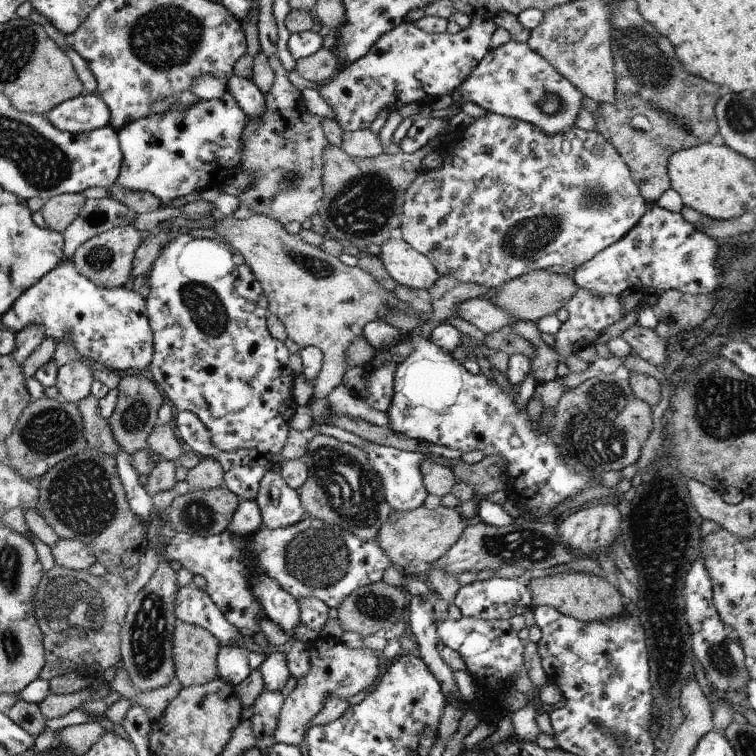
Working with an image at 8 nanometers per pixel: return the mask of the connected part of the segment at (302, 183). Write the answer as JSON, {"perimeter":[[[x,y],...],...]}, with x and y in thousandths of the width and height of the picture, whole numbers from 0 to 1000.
{"perimeter":[[[365,70],[356,77],[357,87],[364,95],[364,104],[357,122],[351,127],[352,148],[344,157],[329,157],[323,172],[321,202],[316,225],[328,226],[335,233],[335,243],[313,261],[316,274],[307,284],[323,291],[333,284],[360,287],[374,298],[381,294],[402,294],[421,283],[423,267],[429,262],[427,249],[427,198],[437,192],[426,173],[426,155],[407,148],[393,119],[381,104],[381,94]]]}

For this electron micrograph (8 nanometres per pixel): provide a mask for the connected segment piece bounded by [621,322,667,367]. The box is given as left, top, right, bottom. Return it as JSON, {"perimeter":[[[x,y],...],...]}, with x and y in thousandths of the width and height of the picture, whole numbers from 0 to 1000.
{"perimeter":[[[844,426],[828,435],[821,443],[847,474],[868,485],[876,484],[881,474],[881,448],[872,446],[865,435],[849,433]]]}

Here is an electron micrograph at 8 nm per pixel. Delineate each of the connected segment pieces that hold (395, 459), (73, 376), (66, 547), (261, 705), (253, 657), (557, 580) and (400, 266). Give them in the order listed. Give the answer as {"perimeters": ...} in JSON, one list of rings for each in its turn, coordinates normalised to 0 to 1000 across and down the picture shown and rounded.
{"perimeters":[[[[487,585],[476,595],[485,601],[485,607],[489,611],[487,618],[492,618],[493,623],[503,628],[512,665],[516,667],[519,675],[541,676],[561,669],[561,660],[566,656],[566,651],[561,646],[556,624],[558,606],[561,606],[558,599],[533,597],[491,585]]],[[[106,472],[81,484],[73,511],[79,519],[79,529],[94,533],[106,532],[120,521],[123,492]]],[[[77,713],[67,722],[73,746],[86,753],[116,755],[126,745],[126,735],[115,720],[101,713]]],[[[348,913],[337,926],[336,944],[332,950],[335,964],[341,979],[341,988],[354,997],[365,983],[362,968],[368,960],[368,950],[376,931],[373,917]]],[[[320,853],[294,856],[288,866],[288,896],[312,907],[352,872],[353,862],[332,861]]],[[[741,757],[733,761],[704,765],[696,770],[702,783],[705,802],[722,800],[770,823],[800,821],[827,811],[824,788],[802,765],[784,758]]],[[[516,315],[503,325],[500,340],[526,376],[567,384],[581,365],[571,348],[533,315]]]]}

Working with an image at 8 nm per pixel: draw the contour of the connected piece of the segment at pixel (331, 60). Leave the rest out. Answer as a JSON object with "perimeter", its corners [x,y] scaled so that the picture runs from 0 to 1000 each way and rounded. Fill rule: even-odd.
{"perimeter":[[[426,62],[409,75],[392,79],[390,93],[407,108],[425,112],[439,104],[451,90],[446,74],[439,66]]]}

